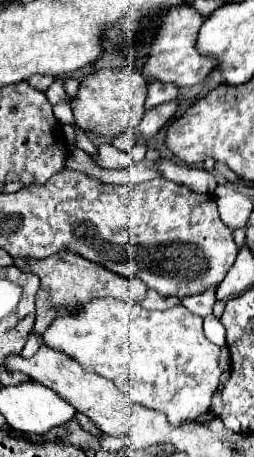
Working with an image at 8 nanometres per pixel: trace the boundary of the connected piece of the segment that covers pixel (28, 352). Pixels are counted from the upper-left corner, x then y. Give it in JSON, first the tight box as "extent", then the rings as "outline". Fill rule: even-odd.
{"extent":[20,334,43,358],"outline":[[[30,334],[20,355],[23,356],[24,358],[30,358],[35,354],[35,352],[37,352],[42,342],[43,341],[41,336]]]}

